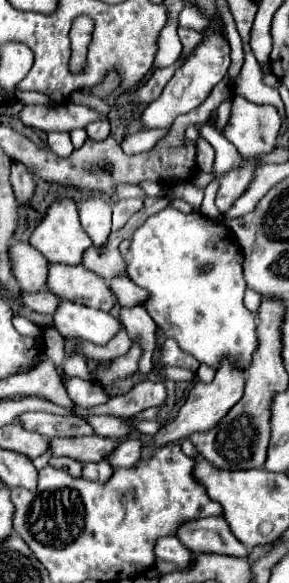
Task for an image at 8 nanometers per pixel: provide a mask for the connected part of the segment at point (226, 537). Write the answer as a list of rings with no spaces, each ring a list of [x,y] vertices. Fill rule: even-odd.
[[[201,518],[179,528],[177,538],[195,554],[225,554],[247,560],[249,548],[243,546],[223,518]]]

